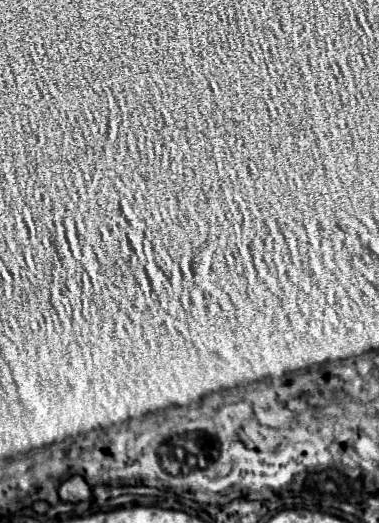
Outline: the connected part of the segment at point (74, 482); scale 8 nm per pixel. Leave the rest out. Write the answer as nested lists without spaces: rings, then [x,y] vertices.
[[[71,476],[59,486],[59,498],[63,502],[81,502],[91,498],[91,488],[81,476]]]

